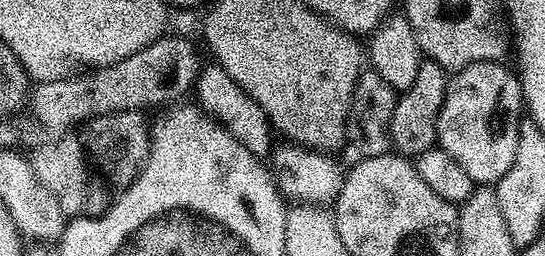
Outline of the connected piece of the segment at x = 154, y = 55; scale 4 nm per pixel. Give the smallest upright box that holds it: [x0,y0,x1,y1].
[27,33,198,133]

